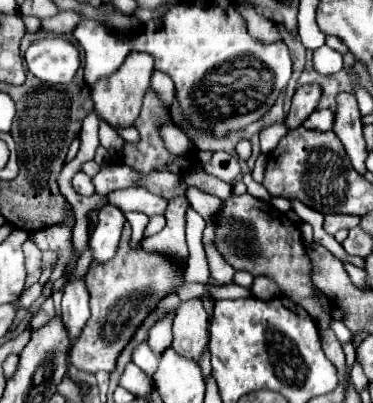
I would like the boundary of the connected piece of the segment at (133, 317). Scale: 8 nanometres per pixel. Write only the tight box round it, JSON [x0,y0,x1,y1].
[70,222,184,372]

